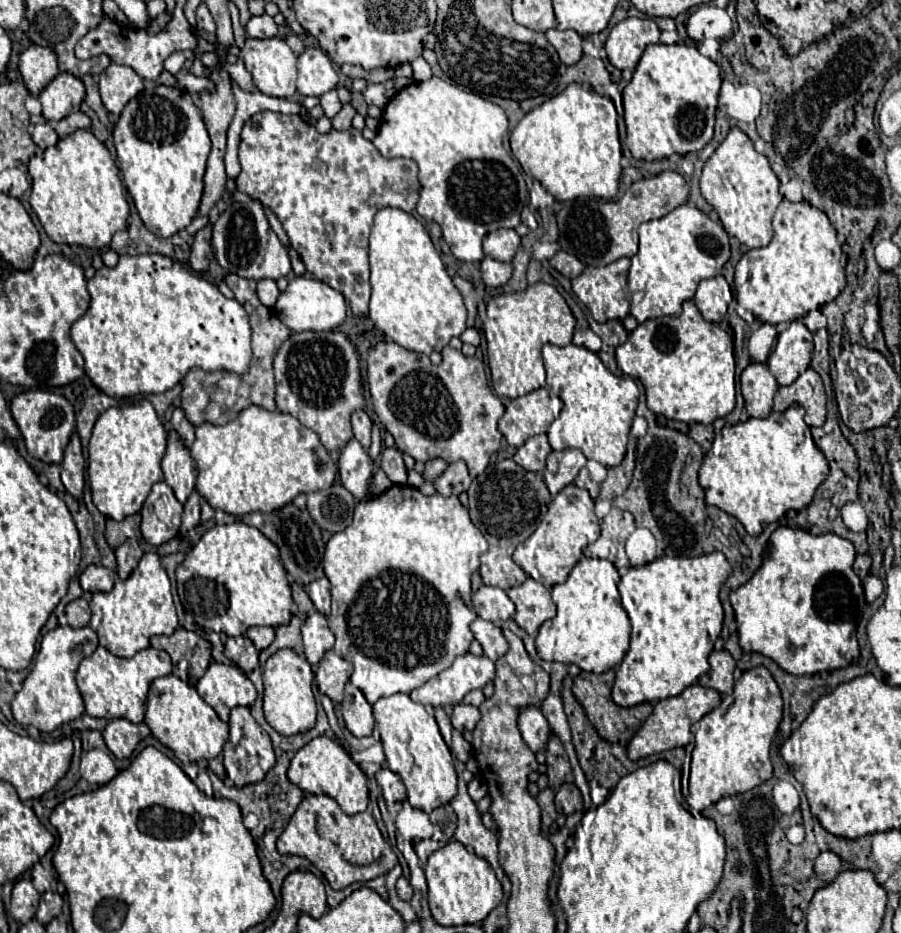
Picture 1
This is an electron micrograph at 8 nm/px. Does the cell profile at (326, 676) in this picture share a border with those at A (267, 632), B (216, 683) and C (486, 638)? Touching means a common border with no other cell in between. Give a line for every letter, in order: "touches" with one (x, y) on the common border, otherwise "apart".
A: apart
B: apart
C: apart

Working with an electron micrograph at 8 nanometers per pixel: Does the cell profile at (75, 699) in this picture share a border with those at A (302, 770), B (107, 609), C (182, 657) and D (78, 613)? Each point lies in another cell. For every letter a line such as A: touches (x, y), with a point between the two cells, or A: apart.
A: apart
B: touches (95, 633)
C: apart
D: touches (76, 627)

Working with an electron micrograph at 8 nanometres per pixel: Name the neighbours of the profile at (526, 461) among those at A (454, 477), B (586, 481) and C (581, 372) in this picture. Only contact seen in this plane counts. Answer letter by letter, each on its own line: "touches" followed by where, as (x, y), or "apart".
A: apart
B: apart
C: touches (548, 441)

